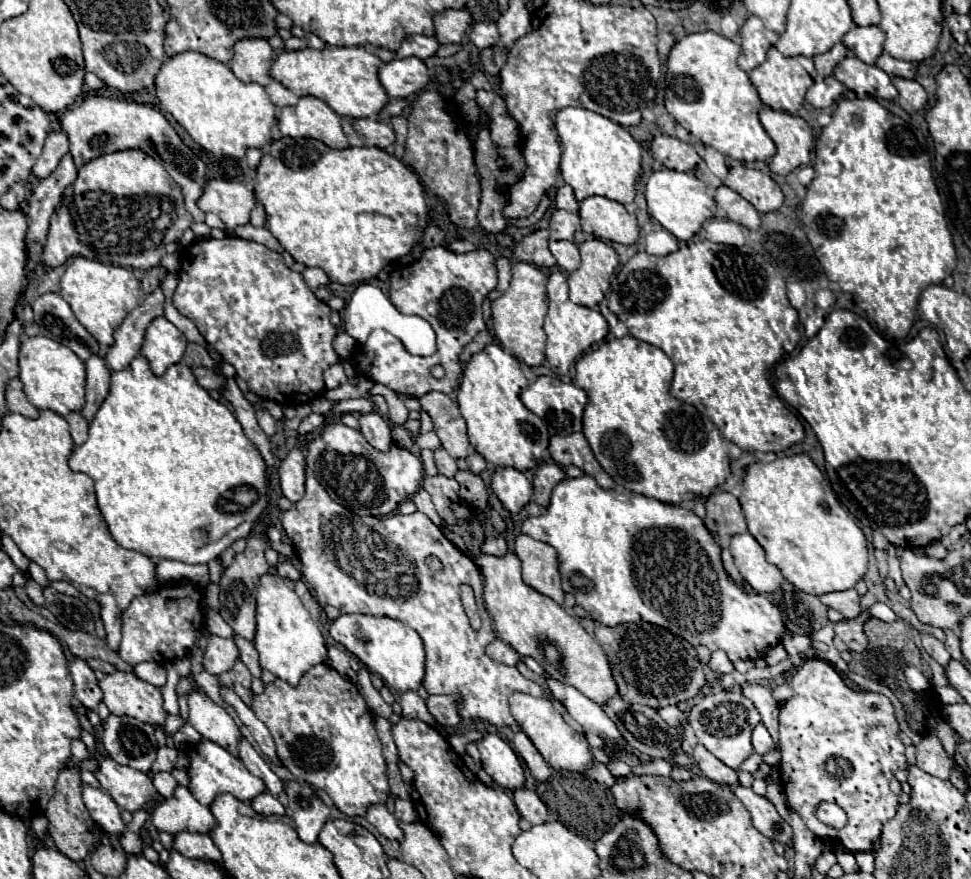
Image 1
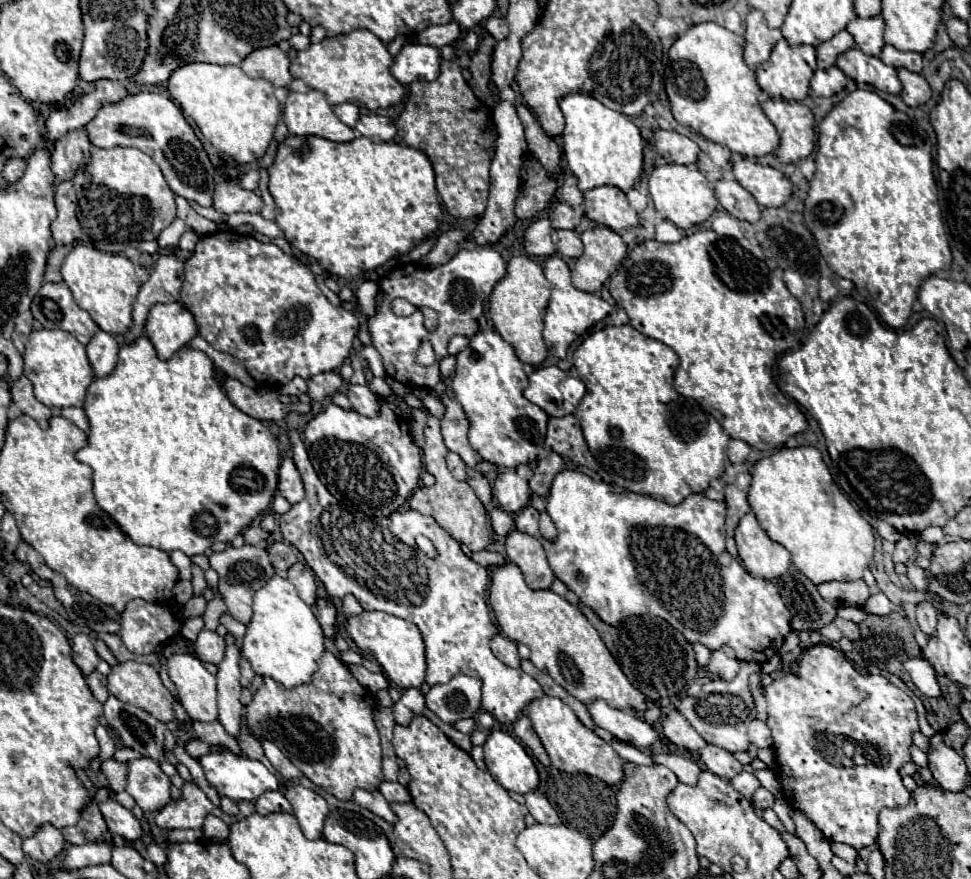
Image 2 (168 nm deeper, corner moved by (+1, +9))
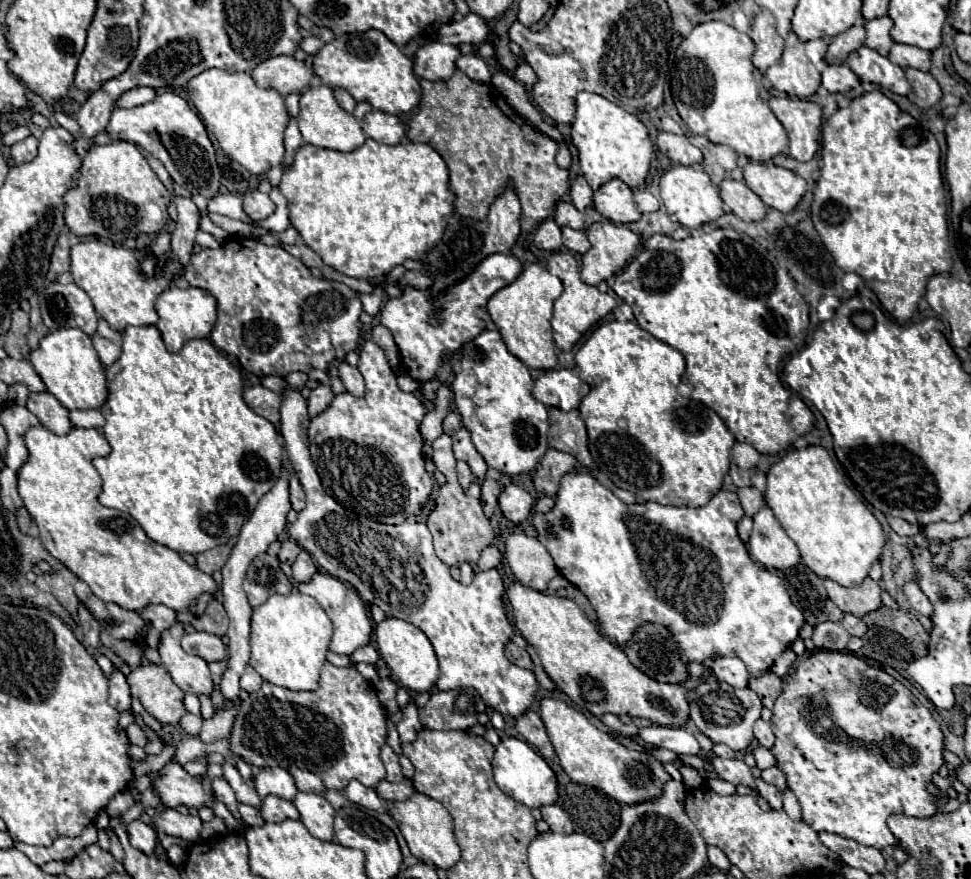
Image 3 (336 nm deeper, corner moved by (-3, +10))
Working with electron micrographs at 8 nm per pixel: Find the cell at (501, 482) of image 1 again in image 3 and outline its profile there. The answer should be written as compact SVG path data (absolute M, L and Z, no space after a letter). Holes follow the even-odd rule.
M507 484L503 488L503 492L499 494L499 508L507 520L523 522L531 514L533 498L525 488L521 488L517 484Z

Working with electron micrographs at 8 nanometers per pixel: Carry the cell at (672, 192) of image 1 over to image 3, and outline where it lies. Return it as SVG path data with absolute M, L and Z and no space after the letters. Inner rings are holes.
M673 166L671 170L667 170L661 176L659 190L661 190L663 204L667 208L667 214L671 218L675 218L685 228L697 228L705 222L717 220L725 212L723 210L723 200L719 196L717 186L711 182L707 172L703 172L697 166Z

